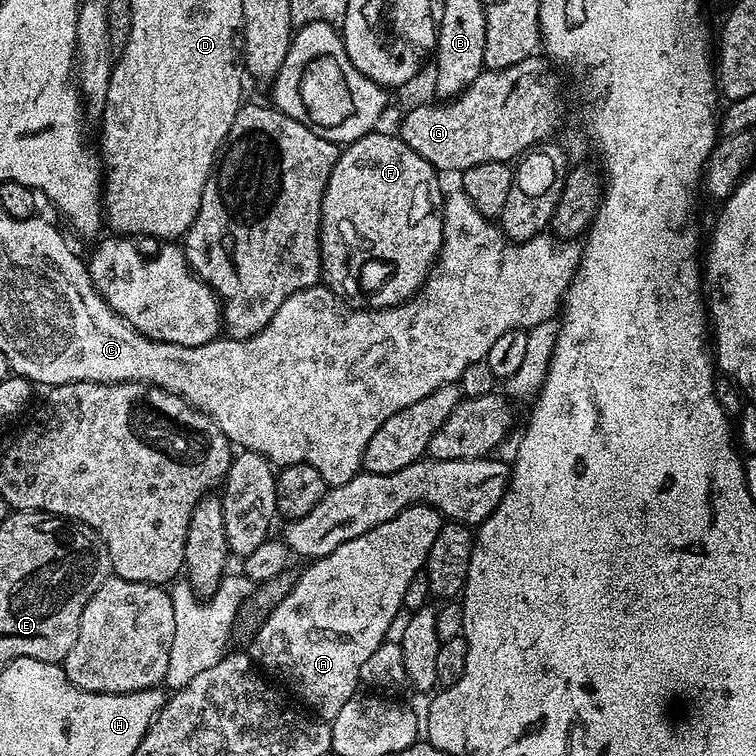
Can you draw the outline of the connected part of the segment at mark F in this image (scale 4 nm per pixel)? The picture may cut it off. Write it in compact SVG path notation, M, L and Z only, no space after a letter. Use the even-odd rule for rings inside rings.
M373 130L368 132L362 138L354 141L354 143L347 145L341 151L338 162L326 182L326 190L322 198L322 214L320 215L320 271L323 283L335 296L349 298L348 296L356 296L360 292L360 271L363 270L364 263L367 260L385 260L388 264L396 264L392 268L392 277L373 294L373 301L371 302L377 308L395 308L397 304L405 304L411 296L415 296L420 291L420 287L428 279L428 273L431 272L432 266L436 263L436 258L440 254L440 247L442 246L441 177L436 169L430 166L430 162L426 162L426 158L422 158L422 154L414 154L414 150L410 150L410 146L406 146L406 142L402 142L399 135L392 133L391 136L388 132L380 131Z

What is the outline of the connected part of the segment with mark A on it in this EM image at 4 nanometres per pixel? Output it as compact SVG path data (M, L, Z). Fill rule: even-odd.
M415 504L406 510L402 510L402 514L398 514L394 518L390 518L390 522L382 522L382 526L374 526L374 530L370 530L366 534L362 534L358 538L350 538L350 542L342 542L342 546L338 546L338 550L334 550L325 556L315 557L311 561L312 564L305 570L301 576L297 575L292 581L292 589L290 594L286 594L286 598L282 598L282 602L278 602L278 606L274 606L272 611L263 617L264 620L260 624L260 629L256 632L256 637L252 640L252 648L250 647L250 655L257 665L265 673L273 672L276 676L284 679L284 684L288 688L296 691L296 696L305 704L305 709L311 710L319 719L325 722L331 722L338 710L342 710L342 706L346 706L346 702L351 696L357 695L358 689L361 687L360 671L362 665L365 664L366 658L370 658L370 654L374 654L374 650L378 650L378 646L385 643L385 636L389 629L390 622L394 619L394 614L404 607L403 595L411 580L422 572L424 564L428 560L430 554L430 546L434 546L434 538L438 538L438 530L442 523L442 517L430 506L425 504Z

